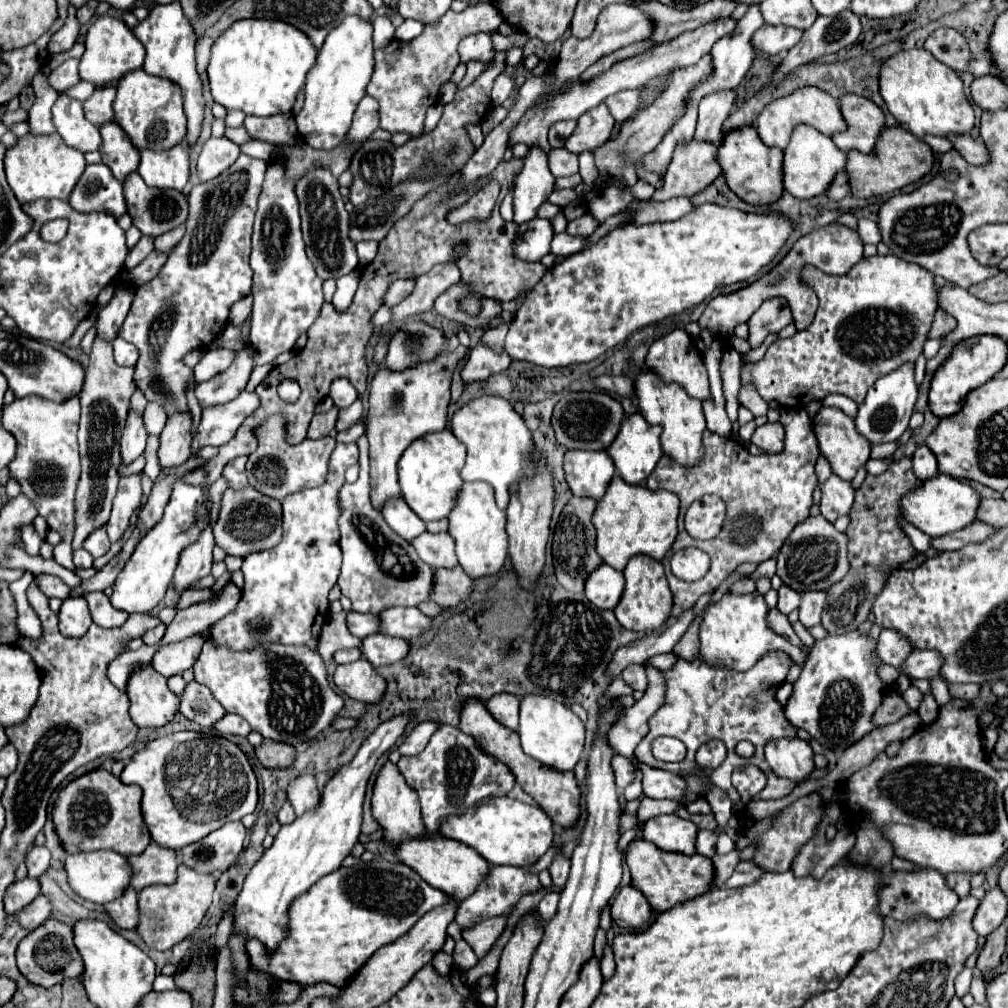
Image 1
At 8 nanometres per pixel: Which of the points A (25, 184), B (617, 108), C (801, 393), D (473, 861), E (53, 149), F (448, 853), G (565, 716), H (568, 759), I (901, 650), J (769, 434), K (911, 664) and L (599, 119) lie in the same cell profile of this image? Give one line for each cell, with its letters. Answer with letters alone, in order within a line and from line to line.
A E
B
C
D F
G H
I
J
K
L

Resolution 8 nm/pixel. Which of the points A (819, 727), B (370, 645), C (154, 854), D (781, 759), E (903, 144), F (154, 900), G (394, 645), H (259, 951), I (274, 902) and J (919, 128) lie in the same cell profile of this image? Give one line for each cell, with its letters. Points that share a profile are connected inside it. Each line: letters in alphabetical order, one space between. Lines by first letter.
A
B G
C
D
E
F
H
I
J

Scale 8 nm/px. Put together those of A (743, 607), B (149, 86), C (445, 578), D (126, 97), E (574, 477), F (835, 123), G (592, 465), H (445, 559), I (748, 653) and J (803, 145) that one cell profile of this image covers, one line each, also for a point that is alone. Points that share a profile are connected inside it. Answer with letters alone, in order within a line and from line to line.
A I
B D
C
E G
F
H
J

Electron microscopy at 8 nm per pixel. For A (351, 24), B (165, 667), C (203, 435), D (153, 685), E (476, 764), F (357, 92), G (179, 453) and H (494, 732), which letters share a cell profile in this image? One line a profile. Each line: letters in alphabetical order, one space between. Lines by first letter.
A F
B
C
D
E
G
H

